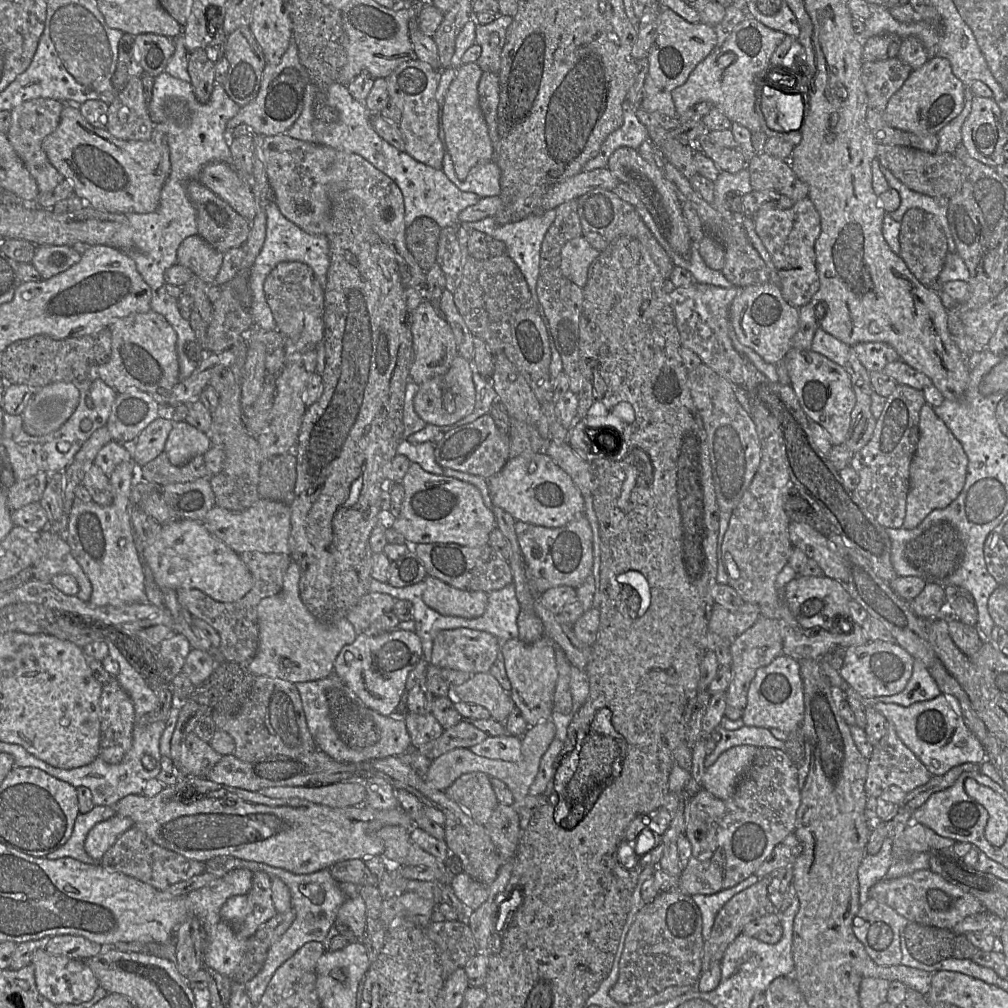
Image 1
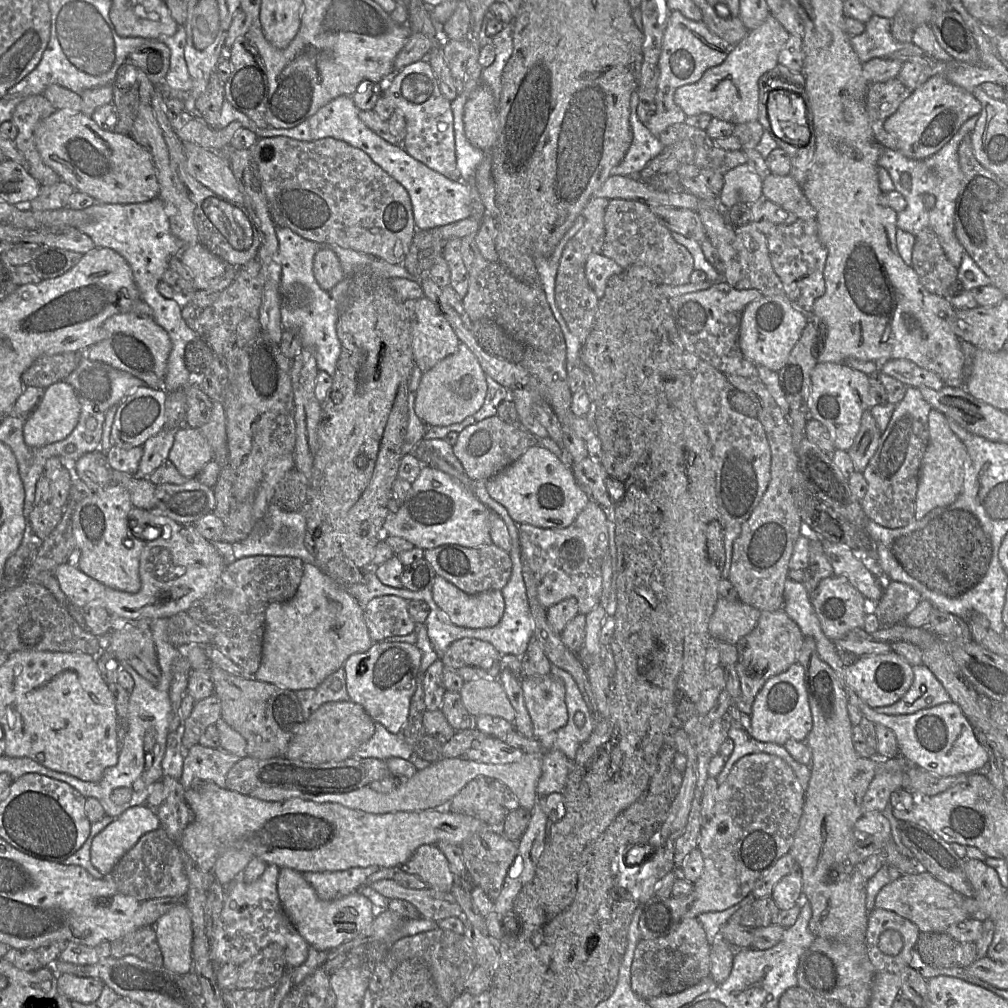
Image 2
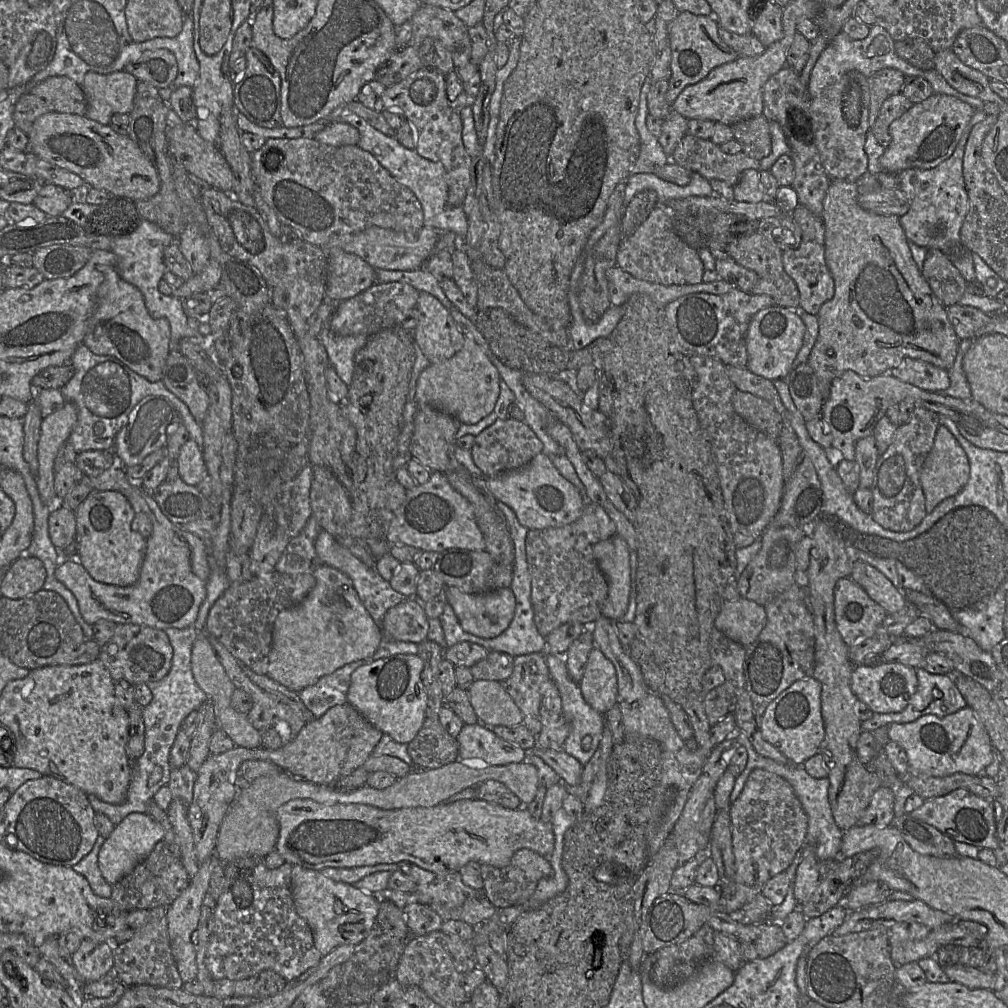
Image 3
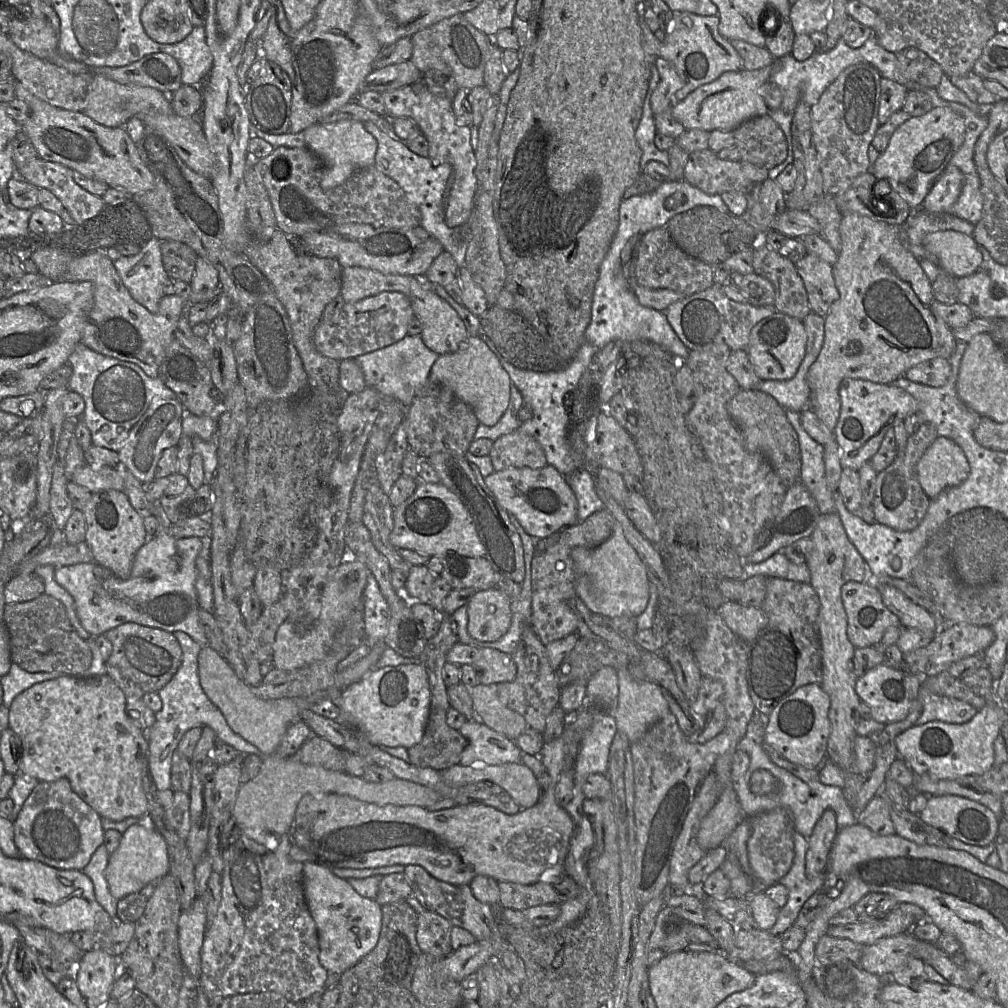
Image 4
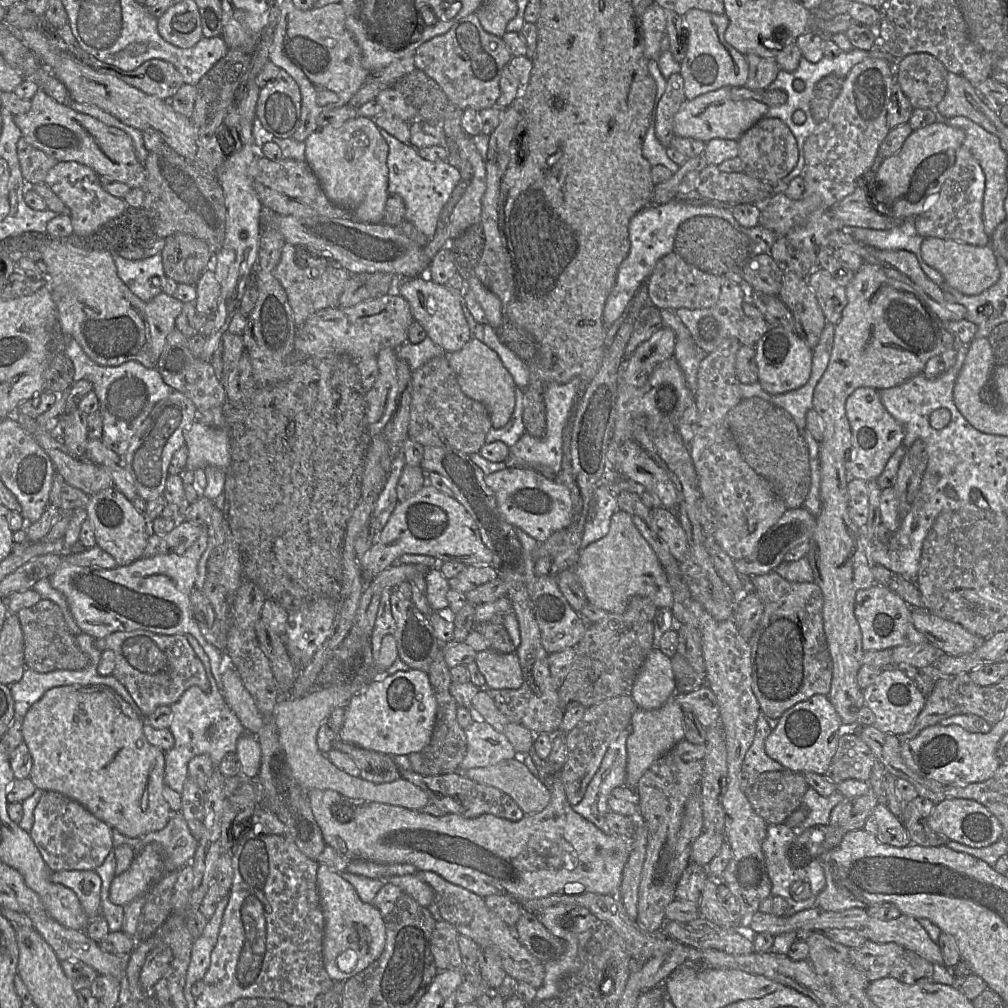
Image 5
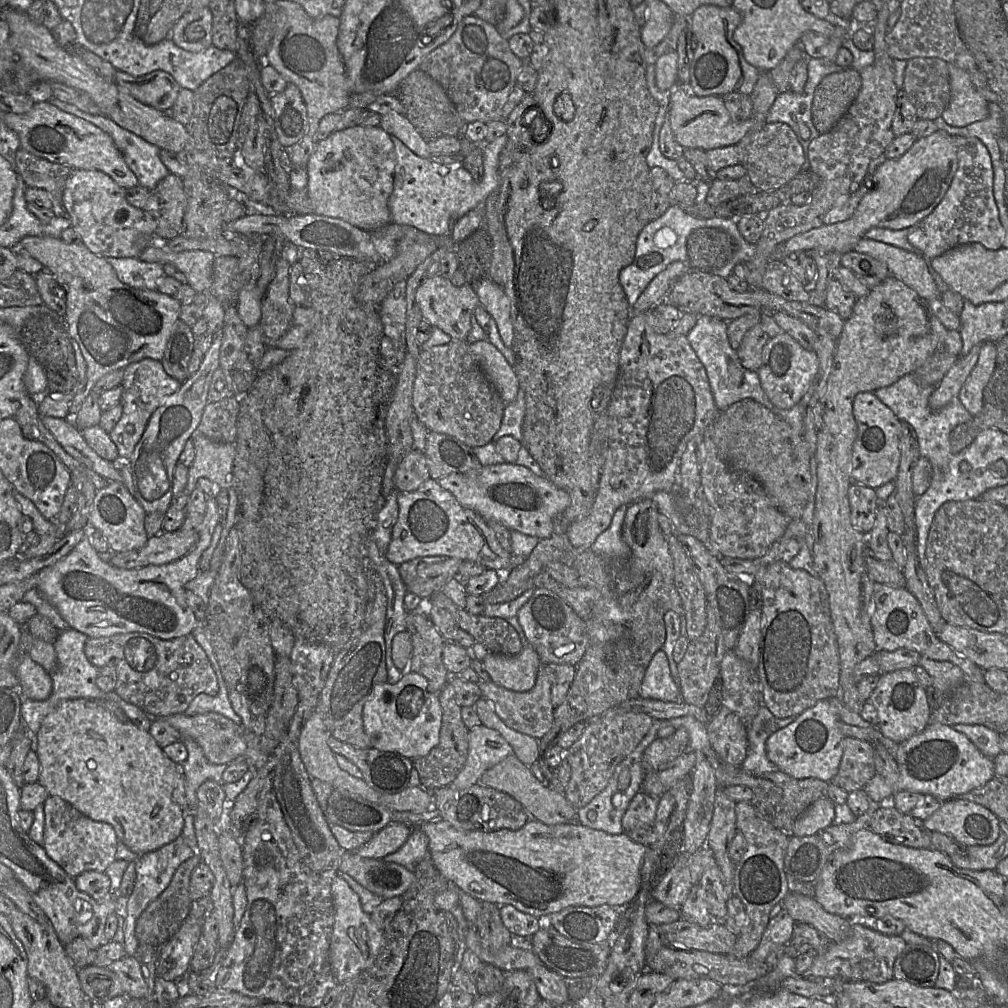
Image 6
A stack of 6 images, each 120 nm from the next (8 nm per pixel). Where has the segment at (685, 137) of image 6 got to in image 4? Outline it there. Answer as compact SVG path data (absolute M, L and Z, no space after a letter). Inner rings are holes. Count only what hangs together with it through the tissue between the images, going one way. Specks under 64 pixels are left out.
M772 66L758 70L741 69L725 72L716 80L692 91L682 101L675 102L672 114L685 129L702 129L708 132L733 131L746 120L768 114L769 109L761 90L770 81L772 73Z

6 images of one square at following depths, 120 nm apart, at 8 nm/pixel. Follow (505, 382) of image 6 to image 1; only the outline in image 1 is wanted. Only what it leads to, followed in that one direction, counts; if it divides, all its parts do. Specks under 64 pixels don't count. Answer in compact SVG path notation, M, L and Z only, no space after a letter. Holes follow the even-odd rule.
M457 355L449 370L420 385L414 397L414 409L428 424L437 426L452 425L472 412L475 406L476 390L473 382L474 367L472 361Z

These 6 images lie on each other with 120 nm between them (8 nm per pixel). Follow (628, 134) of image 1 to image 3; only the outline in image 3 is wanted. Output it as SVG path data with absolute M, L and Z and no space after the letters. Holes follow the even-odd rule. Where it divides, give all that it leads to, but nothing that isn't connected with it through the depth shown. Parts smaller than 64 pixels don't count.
M650 72L650 76L645 80L640 92L639 109L635 119L635 126L640 138L640 153L630 170L630 175L653 174L670 162L670 156L665 153L658 139L650 133L646 125L646 118L649 115L647 95L652 84Z

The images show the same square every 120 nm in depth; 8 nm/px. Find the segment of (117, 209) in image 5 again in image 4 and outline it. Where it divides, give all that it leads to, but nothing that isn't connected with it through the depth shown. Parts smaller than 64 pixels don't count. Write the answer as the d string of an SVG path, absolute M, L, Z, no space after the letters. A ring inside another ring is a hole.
M36 157L17 168L17 175L34 186L51 191L75 224L96 216L105 206L102 197L89 193L73 179L67 166Z

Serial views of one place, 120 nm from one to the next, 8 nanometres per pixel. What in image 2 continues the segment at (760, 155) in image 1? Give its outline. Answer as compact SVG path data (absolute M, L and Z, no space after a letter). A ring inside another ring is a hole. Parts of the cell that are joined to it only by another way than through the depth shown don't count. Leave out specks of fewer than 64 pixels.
M770 173L762 179L763 198L792 212L798 219L816 219L816 212L804 195L801 185L791 176Z

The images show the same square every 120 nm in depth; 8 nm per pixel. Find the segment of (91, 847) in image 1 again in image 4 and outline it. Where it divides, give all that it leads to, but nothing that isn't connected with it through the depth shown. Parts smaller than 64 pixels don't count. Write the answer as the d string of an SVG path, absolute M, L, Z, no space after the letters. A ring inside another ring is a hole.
M145 820L131 825L122 834L118 848L109 855L105 877L109 891L116 899L139 892L146 885L158 882L170 871L167 844L164 837Z

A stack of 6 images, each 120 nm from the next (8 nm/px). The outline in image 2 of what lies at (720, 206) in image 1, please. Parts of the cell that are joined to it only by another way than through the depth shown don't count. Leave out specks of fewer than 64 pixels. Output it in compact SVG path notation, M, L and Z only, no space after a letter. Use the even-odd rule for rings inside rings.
M742 164L723 175L724 186L717 195L723 209L729 209L737 203L752 205L763 198L762 178L749 167Z

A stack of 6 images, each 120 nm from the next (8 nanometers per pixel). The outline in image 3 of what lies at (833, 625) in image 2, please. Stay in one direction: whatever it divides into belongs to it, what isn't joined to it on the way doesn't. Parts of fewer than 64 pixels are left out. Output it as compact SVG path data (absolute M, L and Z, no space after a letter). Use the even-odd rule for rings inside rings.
M850 577L840 578L834 587L835 623L847 646L873 637L882 624L887 612L873 601L868 594Z

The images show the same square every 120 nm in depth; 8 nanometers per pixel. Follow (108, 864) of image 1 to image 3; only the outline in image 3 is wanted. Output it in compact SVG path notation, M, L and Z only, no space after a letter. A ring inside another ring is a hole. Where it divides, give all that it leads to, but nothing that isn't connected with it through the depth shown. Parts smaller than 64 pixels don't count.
M163 839L155 845L151 853L131 873L112 885L111 898L120 908L128 912L136 909L152 909L157 906L167 907L181 895L189 882L190 877L181 859L172 853Z

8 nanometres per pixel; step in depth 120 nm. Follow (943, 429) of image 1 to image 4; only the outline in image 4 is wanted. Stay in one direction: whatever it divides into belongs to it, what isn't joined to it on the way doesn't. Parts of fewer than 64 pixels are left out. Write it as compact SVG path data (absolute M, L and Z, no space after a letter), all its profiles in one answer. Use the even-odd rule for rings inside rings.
M938 436L918 461L916 472L922 489L932 500L944 489L964 482L970 473L970 466L963 450L953 440Z

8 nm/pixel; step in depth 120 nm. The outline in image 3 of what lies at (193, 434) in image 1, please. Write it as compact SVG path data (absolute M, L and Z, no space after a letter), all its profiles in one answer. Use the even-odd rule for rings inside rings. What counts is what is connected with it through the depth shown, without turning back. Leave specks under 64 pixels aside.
M192 439L182 445L174 463L178 468L180 478L188 485L197 486L207 475L203 450Z

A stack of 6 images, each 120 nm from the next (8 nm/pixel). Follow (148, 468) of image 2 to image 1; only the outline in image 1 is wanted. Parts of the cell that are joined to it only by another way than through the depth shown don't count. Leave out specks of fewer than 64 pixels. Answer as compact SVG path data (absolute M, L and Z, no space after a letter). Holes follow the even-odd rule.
M162 414L140 432L135 439L135 450L132 455L139 467L155 459L164 451L173 426L174 422L168 414Z

